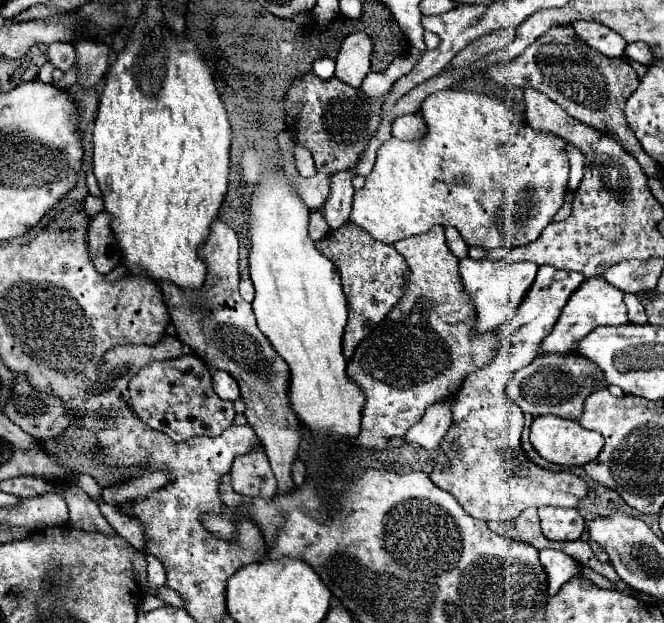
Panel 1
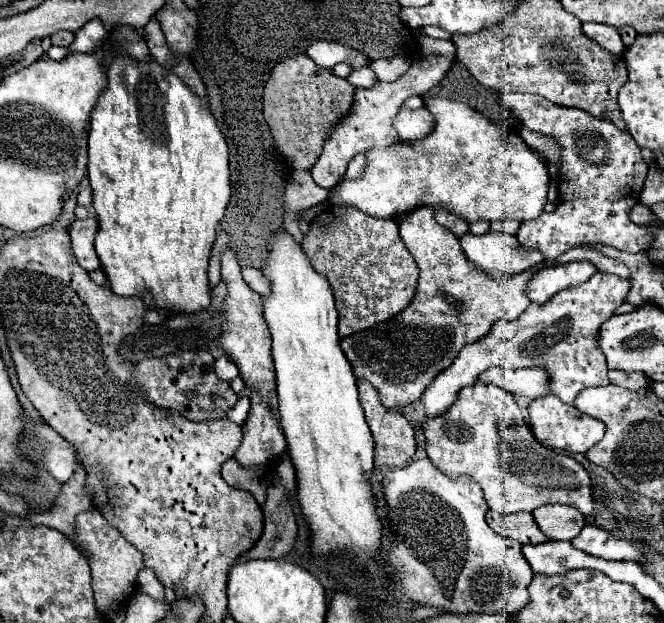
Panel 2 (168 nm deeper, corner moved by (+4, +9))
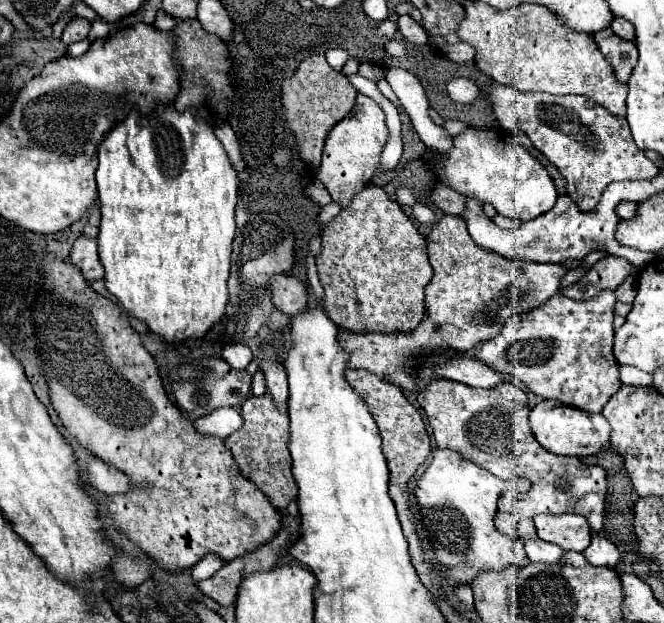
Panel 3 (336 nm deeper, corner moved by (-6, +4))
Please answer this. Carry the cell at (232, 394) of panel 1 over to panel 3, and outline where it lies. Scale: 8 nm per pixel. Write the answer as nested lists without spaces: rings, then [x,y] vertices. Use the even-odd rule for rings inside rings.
[[[232,343],[232,345],[226,345],[222,349],[222,357],[234,367],[234,369],[246,369],[248,363],[252,361],[252,351],[248,345],[244,343]]]

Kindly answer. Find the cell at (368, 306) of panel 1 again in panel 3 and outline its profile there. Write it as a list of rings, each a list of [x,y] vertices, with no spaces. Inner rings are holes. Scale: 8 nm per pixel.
[[[368,185],[364,187],[352,201],[352,205],[348,209],[342,209],[326,227],[324,235],[322,235],[322,253],[320,257],[316,259],[316,265],[318,265],[318,275],[320,275],[320,281],[322,281],[322,287],[326,291],[326,299],[324,299],[324,311],[328,313],[328,317],[348,329],[348,331],[354,331],[354,333],[406,333],[406,331],[412,331],[418,327],[418,323],[422,321],[422,313],[424,313],[424,287],[430,283],[432,279],[432,267],[428,263],[428,251],[426,251],[426,239],[418,233],[418,229],[414,227],[414,223],[402,213],[402,209],[398,207],[396,201],[390,201],[388,195],[384,193],[382,187],[376,187],[376,185]]]

